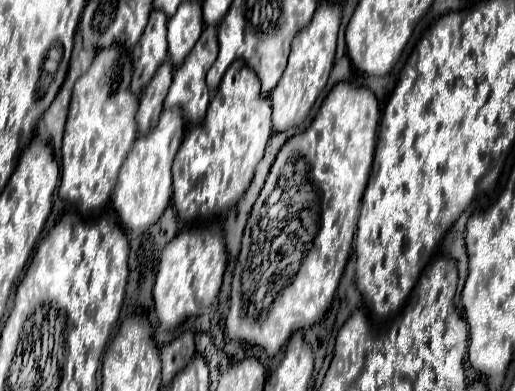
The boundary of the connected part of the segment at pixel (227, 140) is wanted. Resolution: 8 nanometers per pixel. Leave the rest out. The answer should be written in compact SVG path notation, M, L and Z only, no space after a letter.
M236 62L224 74L218 94L212 98L204 124L190 128L180 144L172 168L172 202L180 220L202 214L220 214L234 206L246 192L258 162L272 136L270 100L260 96L260 80L244 62Z

